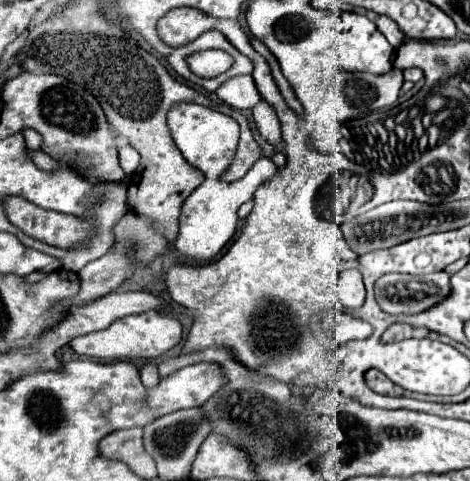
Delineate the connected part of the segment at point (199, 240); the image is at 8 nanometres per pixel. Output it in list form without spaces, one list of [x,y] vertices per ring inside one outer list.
[[[260,158],[252,170],[238,182],[224,182],[224,180],[204,180],[188,198],[186,204],[182,206],[182,216],[180,216],[180,236],[176,240],[176,248],[180,254],[196,260],[212,260],[224,244],[234,236],[236,232],[236,210],[248,202],[256,188],[278,172],[274,162],[270,158]]]

